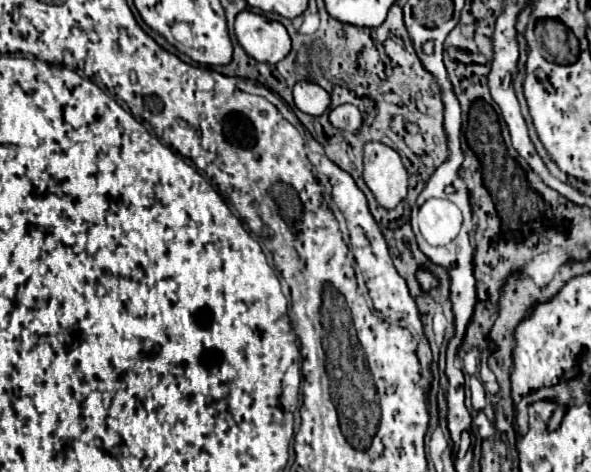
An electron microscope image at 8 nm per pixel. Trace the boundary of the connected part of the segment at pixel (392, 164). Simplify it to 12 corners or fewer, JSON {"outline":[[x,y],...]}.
{"outline":[[381,142],[363,146],[365,184],[383,208],[407,196],[407,170]]}

